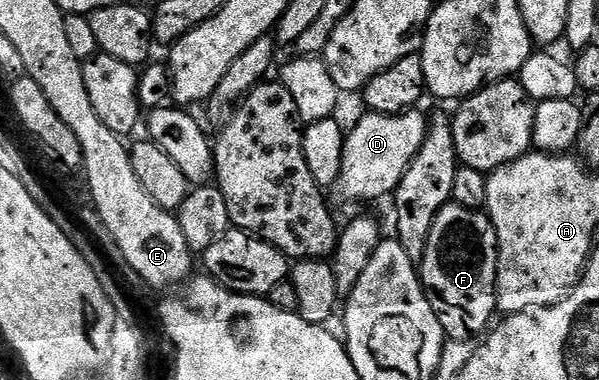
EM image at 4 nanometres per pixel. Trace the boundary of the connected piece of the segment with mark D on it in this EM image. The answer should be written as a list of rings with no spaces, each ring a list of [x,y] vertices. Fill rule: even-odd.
[[[371,111],[345,136],[344,154],[340,160],[338,189],[352,201],[376,201],[379,197],[395,194],[402,175],[418,155],[428,138],[429,118],[420,111],[398,115],[382,115]]]

